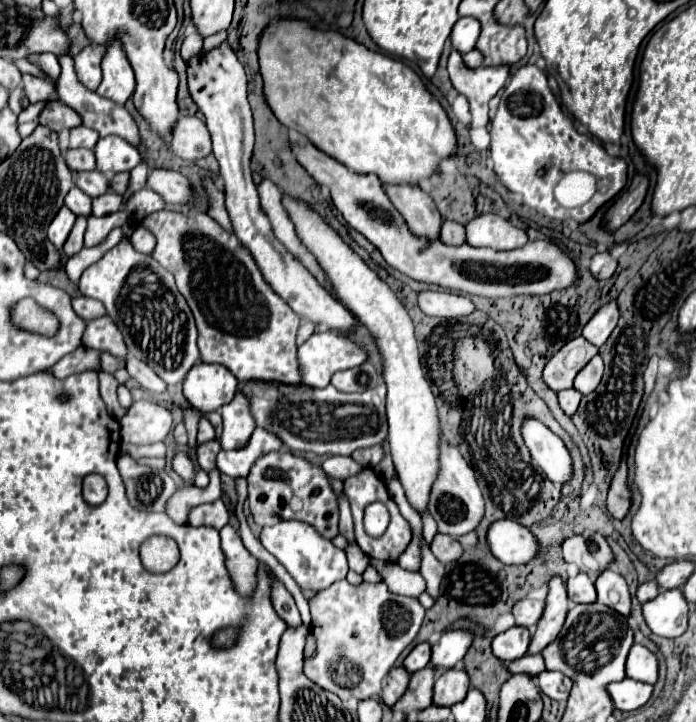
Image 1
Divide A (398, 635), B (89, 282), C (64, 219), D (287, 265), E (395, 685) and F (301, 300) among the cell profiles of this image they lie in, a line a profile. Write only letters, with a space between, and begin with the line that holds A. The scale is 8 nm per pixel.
A
B
C
D F
E

